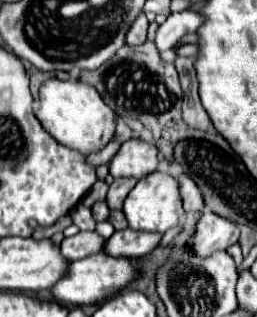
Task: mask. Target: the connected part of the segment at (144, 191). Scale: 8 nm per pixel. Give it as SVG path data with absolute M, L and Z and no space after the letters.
M152 172L150 176L138 180L134 190L128 194L124 202L124 216L128 220L128 226L132 230L142 230L142 232L160 232L164 234L166 230L178 226L184 222L184 208L178 192L178 182L172 178L168 172Z

